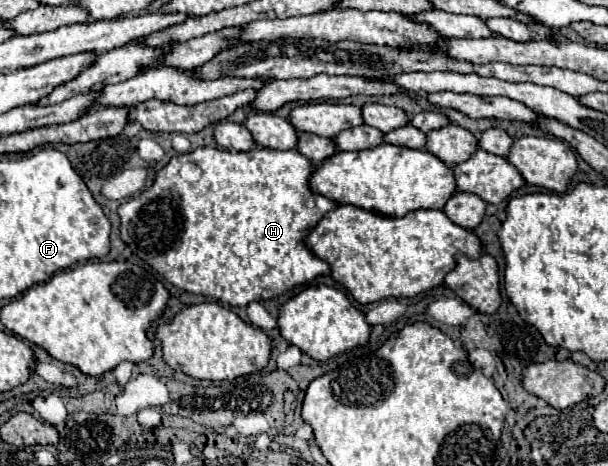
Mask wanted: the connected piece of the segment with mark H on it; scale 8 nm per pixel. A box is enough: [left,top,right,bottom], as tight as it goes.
[119,146,337,306]

